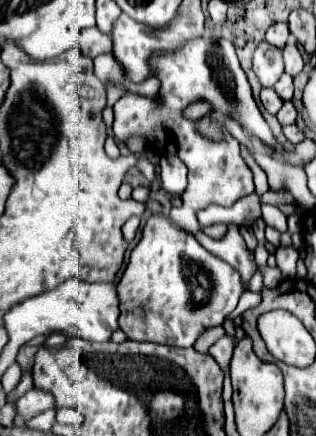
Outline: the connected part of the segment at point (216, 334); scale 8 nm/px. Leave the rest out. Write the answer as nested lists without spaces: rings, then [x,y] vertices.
[[[212,327],[212,329],[204,331],[204,333],[200,335],[200,339],[196,341],[196,349],[198,349],[200,353],[208,353],[208,349],[225,334],[226,331],[224,327]]]

